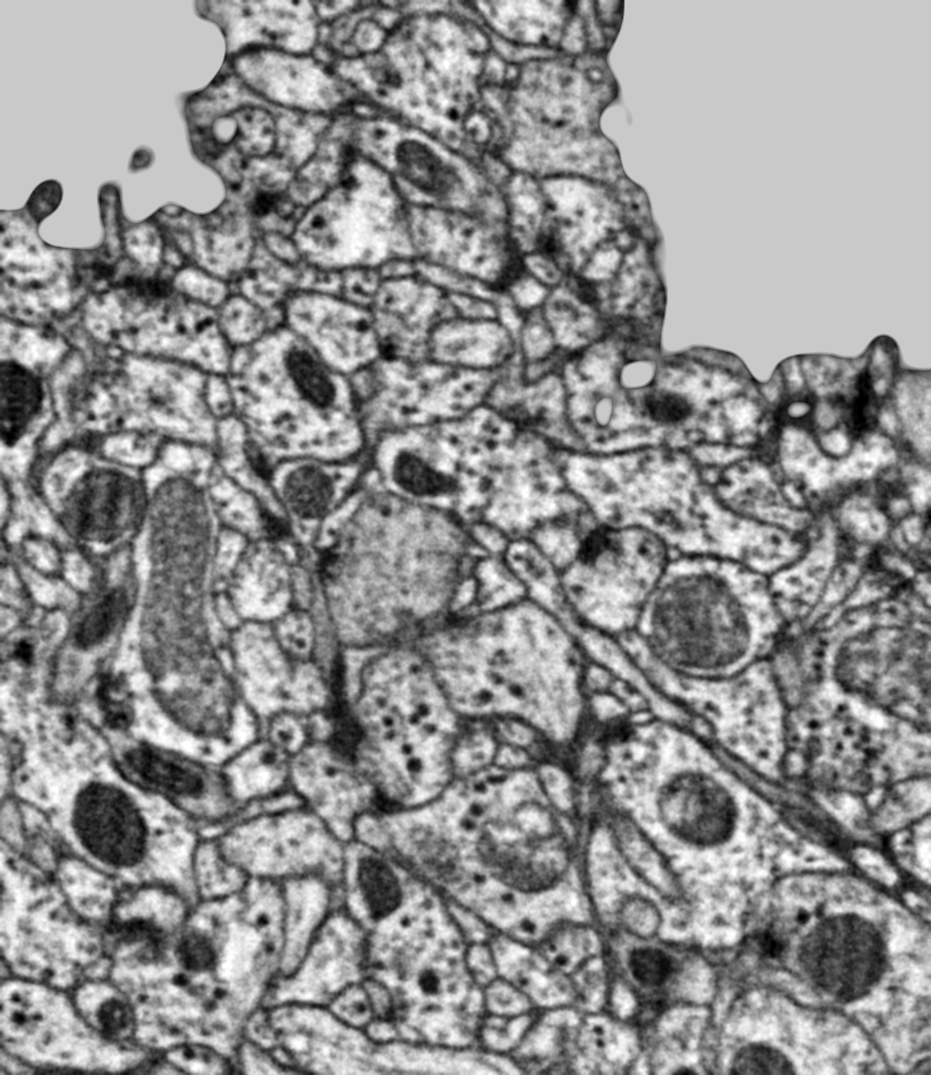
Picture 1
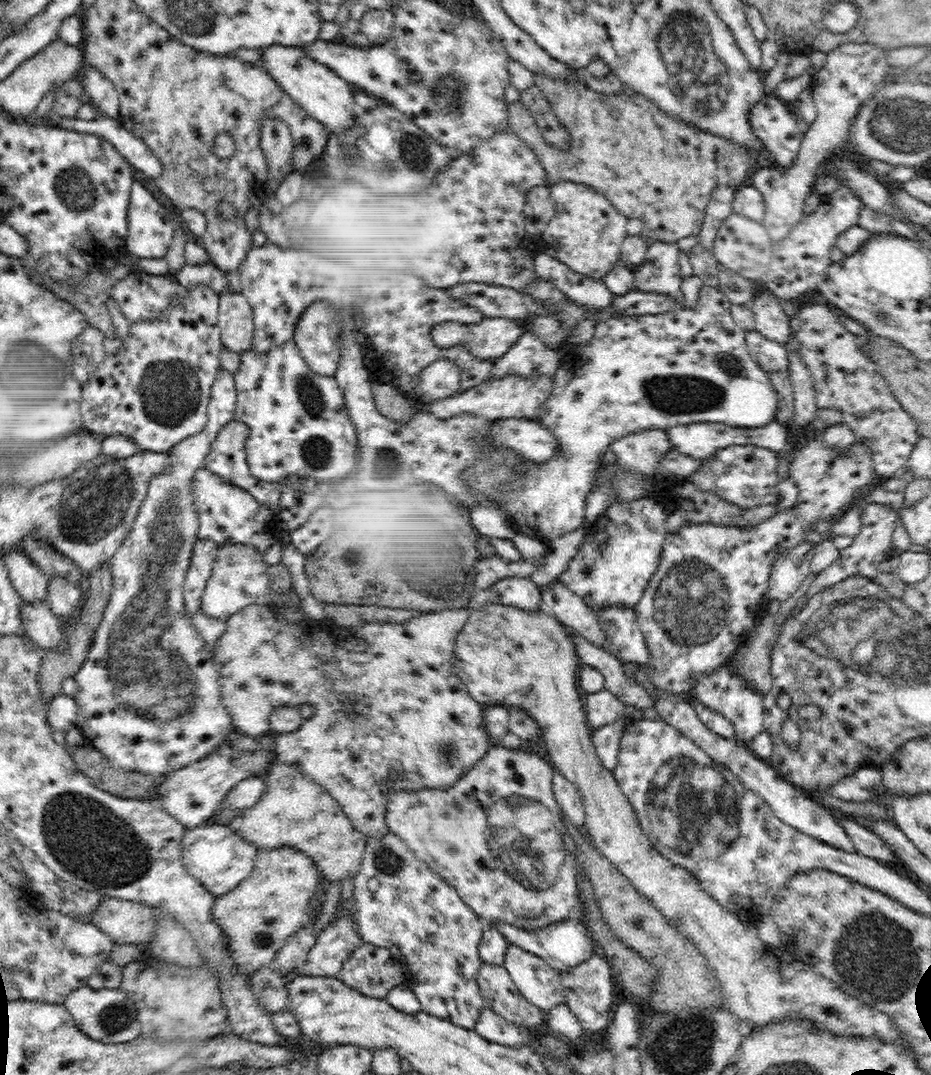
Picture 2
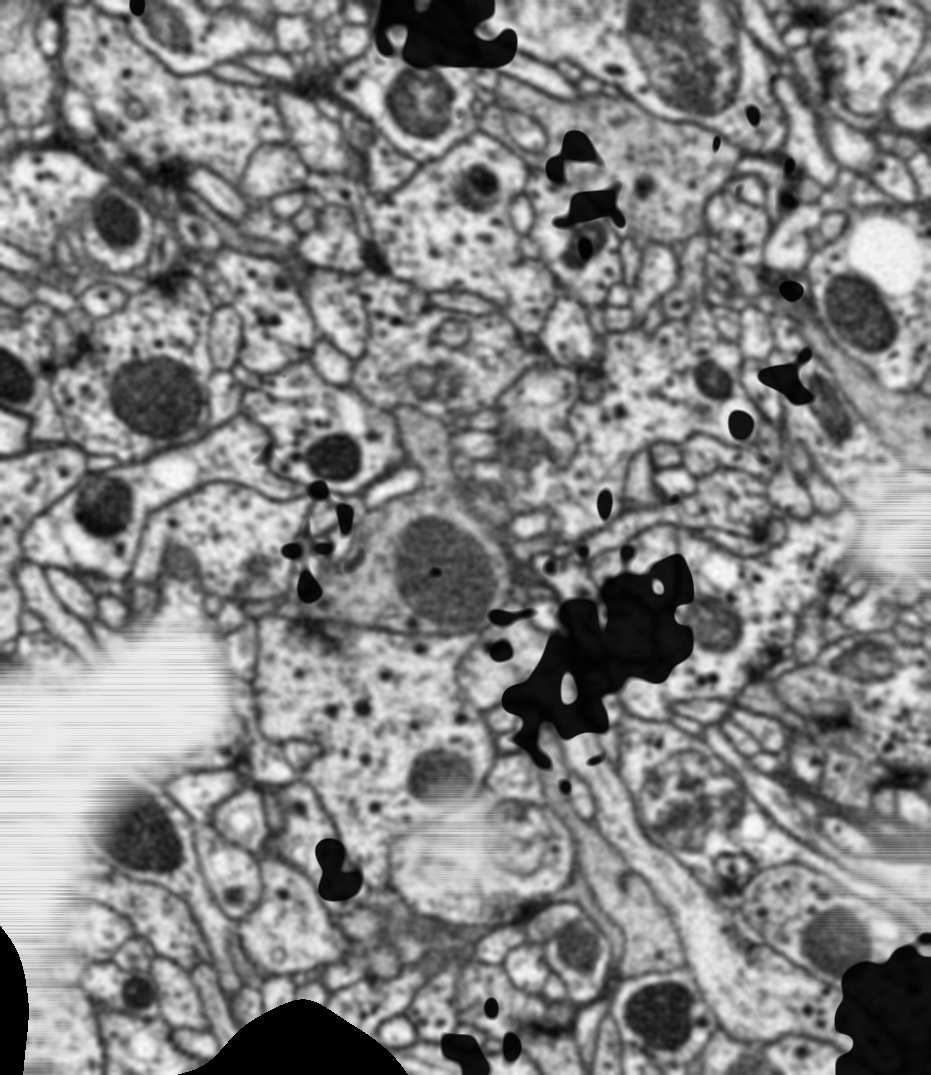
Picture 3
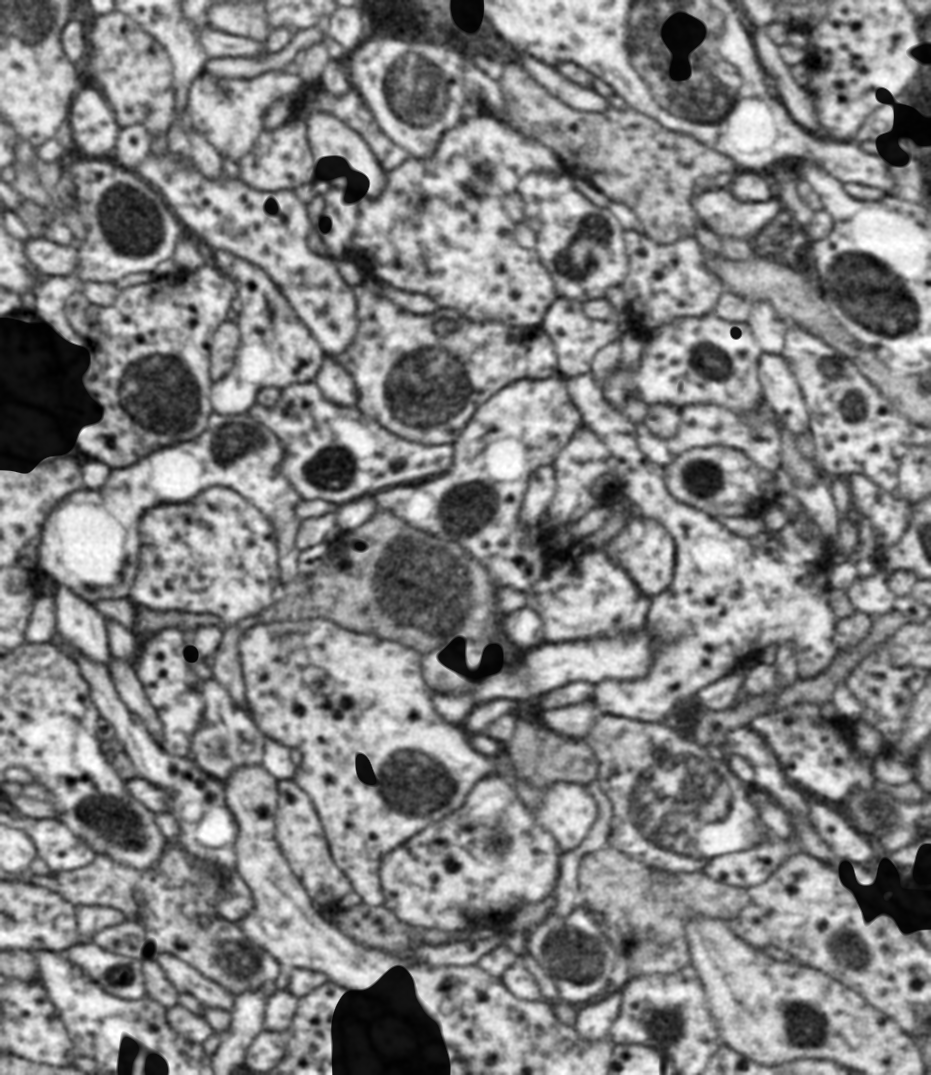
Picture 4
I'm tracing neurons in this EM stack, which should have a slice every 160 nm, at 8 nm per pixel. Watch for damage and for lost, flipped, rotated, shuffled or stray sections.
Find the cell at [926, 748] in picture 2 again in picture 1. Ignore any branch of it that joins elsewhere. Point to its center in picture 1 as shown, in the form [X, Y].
[908, 802]

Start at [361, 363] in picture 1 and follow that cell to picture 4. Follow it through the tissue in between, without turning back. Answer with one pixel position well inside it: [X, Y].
[338, 386]

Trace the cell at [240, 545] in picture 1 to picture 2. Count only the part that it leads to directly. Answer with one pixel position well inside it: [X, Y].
[205, 553]

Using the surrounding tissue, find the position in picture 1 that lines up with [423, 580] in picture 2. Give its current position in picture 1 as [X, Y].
[426, 593]

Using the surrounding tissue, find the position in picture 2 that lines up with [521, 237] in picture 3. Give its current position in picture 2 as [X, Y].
[530, 232]

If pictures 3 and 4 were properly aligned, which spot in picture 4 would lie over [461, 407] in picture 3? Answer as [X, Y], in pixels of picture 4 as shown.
[451, 413]

